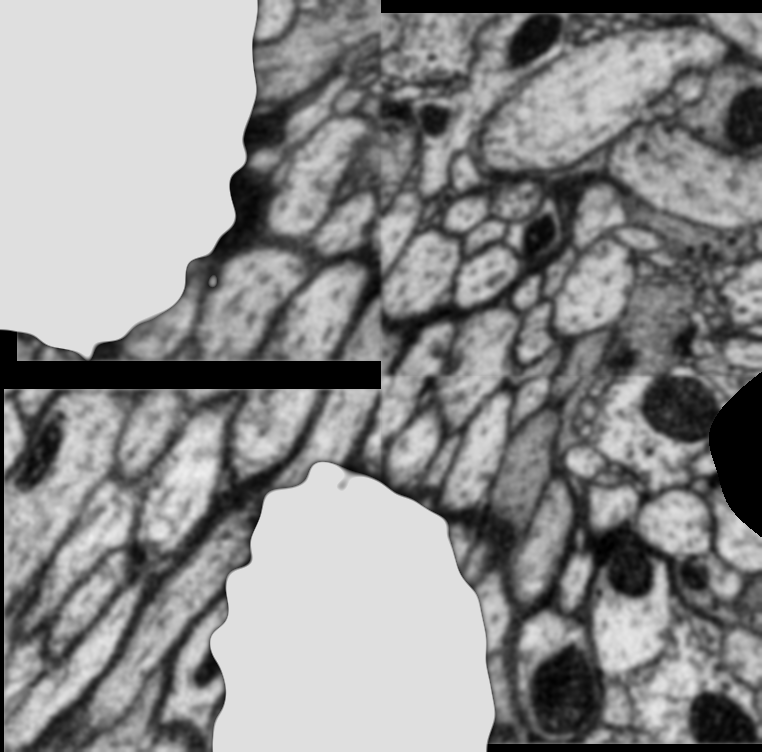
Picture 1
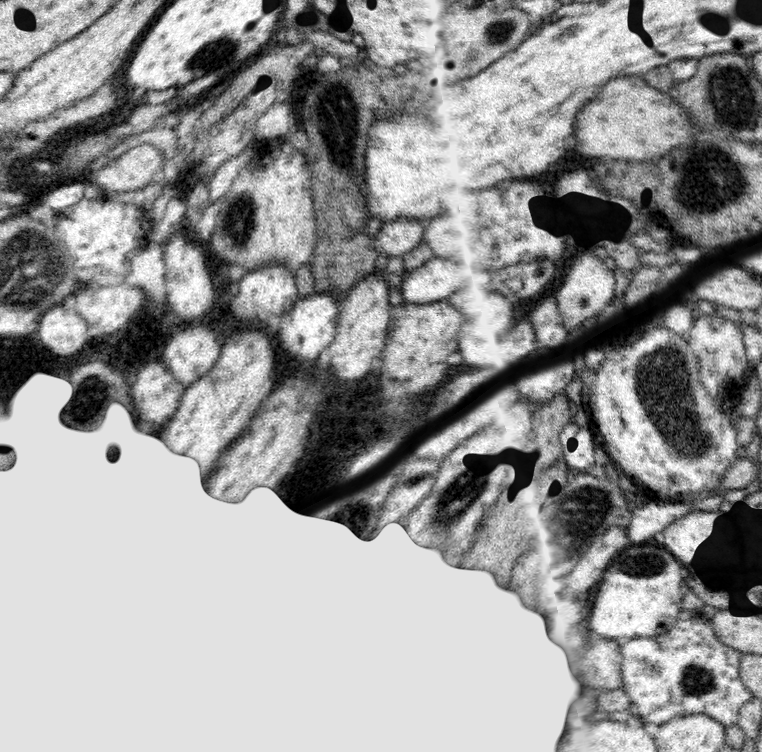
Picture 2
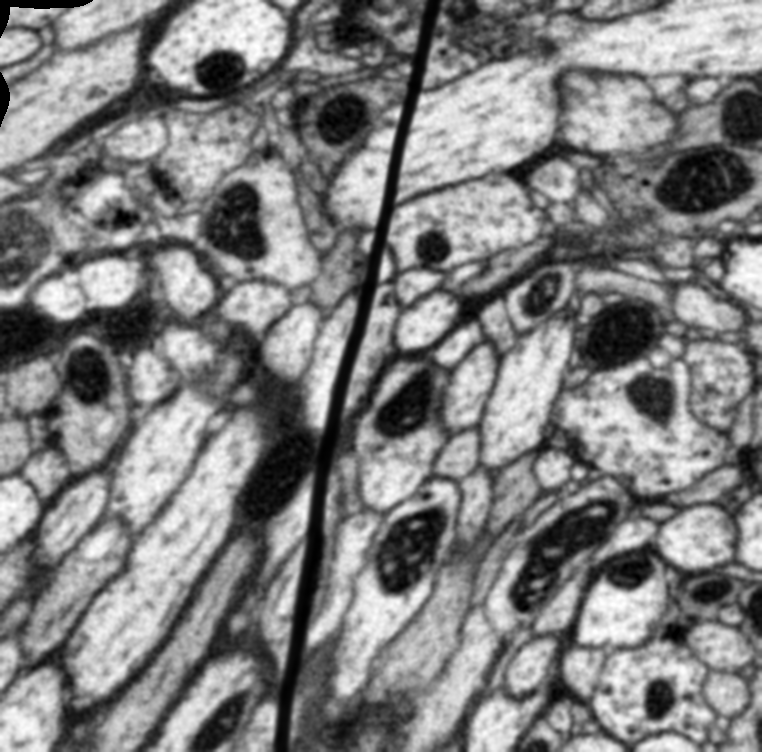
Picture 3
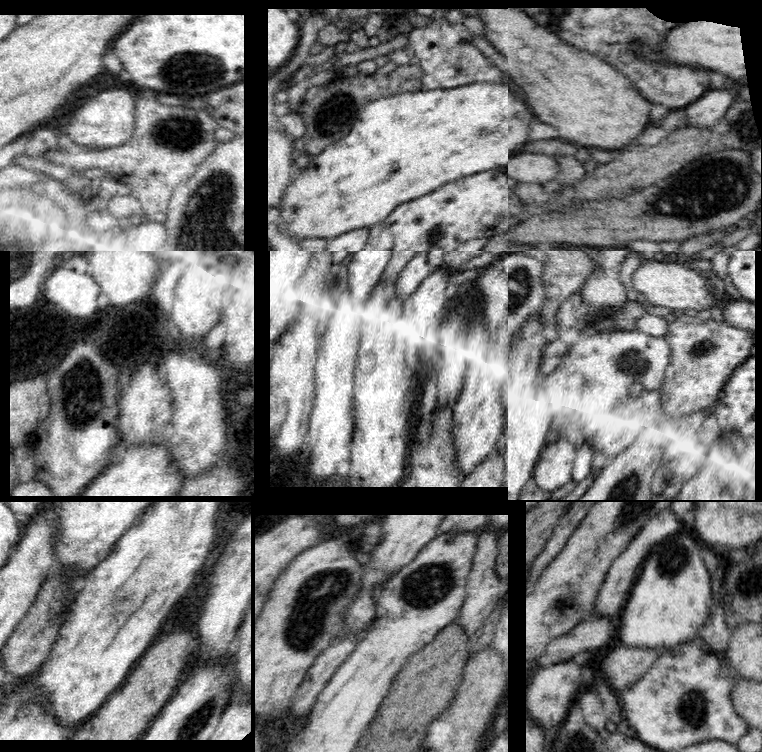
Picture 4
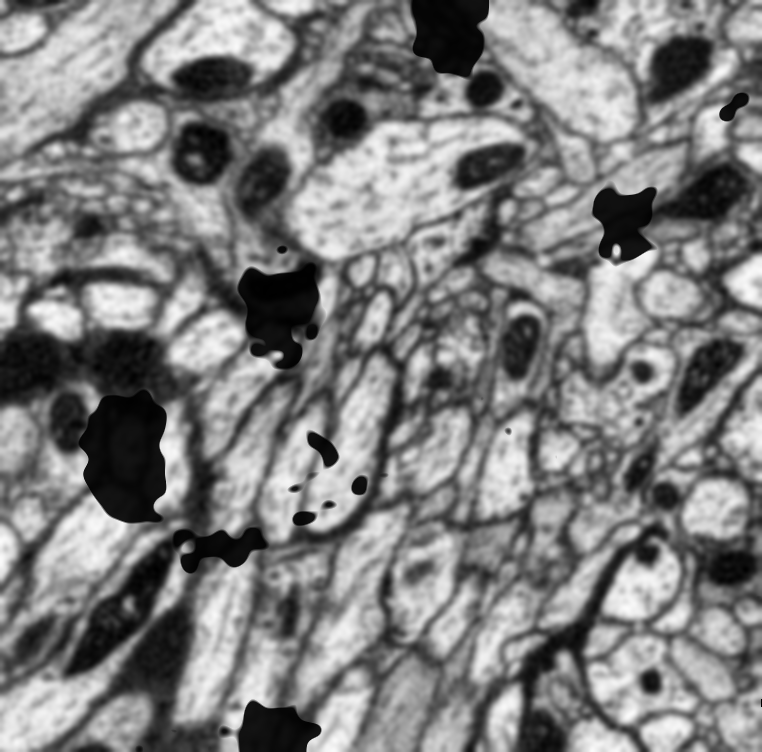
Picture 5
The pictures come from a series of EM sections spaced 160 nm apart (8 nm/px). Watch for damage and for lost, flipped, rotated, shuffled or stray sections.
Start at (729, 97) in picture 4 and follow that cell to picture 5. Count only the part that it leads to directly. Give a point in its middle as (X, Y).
(710, 134)

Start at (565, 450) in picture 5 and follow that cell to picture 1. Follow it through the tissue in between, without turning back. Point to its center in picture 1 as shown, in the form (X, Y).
(585, 461)

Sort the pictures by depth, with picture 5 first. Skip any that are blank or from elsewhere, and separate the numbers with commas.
5, 4, 3, 2, 1

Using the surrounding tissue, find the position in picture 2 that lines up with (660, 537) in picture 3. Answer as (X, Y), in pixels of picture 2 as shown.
(670, 531)

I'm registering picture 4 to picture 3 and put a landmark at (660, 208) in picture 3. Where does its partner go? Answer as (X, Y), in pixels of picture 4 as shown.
(663, 211)

